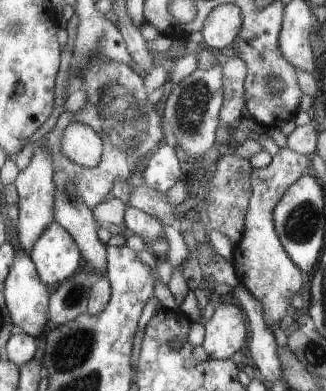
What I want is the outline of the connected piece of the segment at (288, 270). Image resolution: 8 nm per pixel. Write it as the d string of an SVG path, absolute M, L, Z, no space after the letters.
M279 149L268 166L254 169L251 176L251 198L247 212L243 218L243 234L238 243L231 246L231 262L238 282L248 289L259 301L263 308L263 319L266 326L272 328L288 310L290 298L302 286L302 271L289 259L284 252L279 237L275 231L272 211L275 204L283 196L283 192L295 180L306 174L304 170L310 166L308 155L301 155L290 149Z

